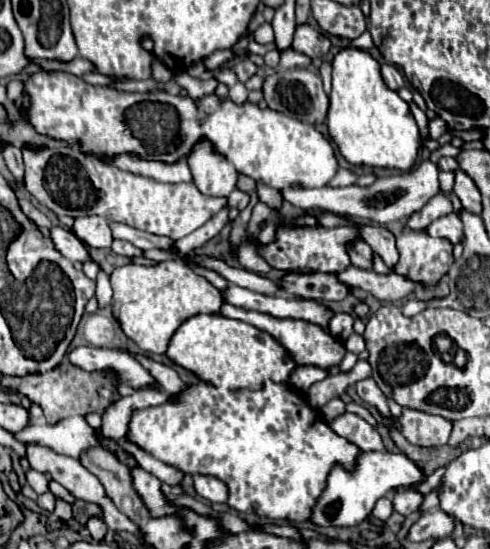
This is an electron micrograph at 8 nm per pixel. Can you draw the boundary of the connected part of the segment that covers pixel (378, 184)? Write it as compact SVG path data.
M424 161L422 165L394 175L394 177L380 177L368 187L350 185L350 187L320 187L320 189L302 189L302 187L290 187L280 189L284 201L300 207L300 209L320 209L330 211L336 215L350 215L358 219L368 219L378 225L386 225L392 221L400 221L404 217L410 217L414 211L422 209L434 195L440 193L440 181L438 181L438 165L432 161Z

